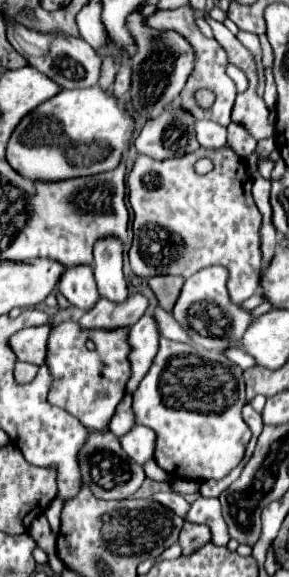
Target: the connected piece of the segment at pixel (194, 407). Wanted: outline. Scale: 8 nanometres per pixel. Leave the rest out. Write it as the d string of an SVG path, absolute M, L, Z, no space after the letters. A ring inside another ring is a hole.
M162 338L152 368L148 370L148 376L144 376L140 388L136 388L132 398L136 424L144 424L156 432L158 440L154 460L168 474L188 480L210 480L210 478L218 480L230 474L230 470L242 462L246 444L252 438L250 428L246 426L242 414L238 412L238 408L246 404L242 368L230 362L222 352L210 352L196 344L180 344Z

